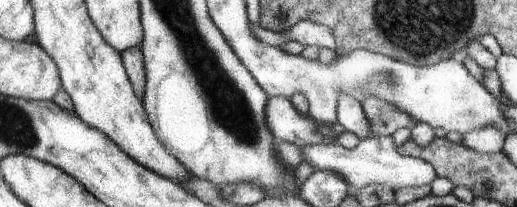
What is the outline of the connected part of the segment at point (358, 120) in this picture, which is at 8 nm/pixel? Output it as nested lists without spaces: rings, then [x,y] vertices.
[[[340,92],[338,96],[336,124],[344,126],[346,131],[356,134],[360,139],[367,139],[372,132],[370,120],[366,120],[362,103],[344,92]]]

